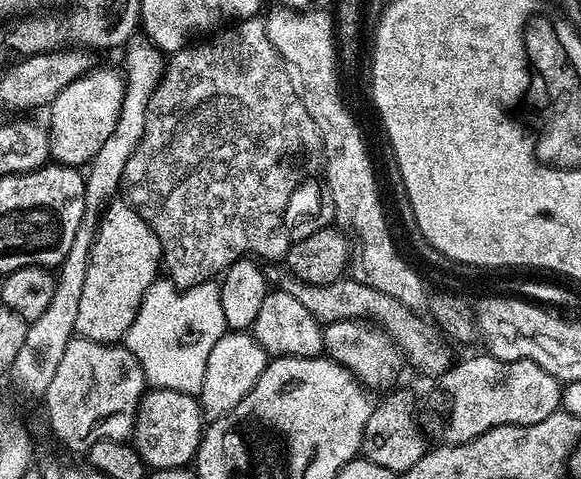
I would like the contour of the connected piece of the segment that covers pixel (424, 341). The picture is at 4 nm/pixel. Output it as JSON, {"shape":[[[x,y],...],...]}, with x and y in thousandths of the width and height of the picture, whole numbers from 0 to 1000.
{"shape":[[[503,570],[487,572],[487,580],[475,589],[477,603],[496,610],[496,618],[509,618],[509,626],[516,626],[516,635],[523,635],[523,643],[530,643],[547,672],[583,672],[594,664],[640,666],[678,708],[704,762],[707,756],[723,779],[747,793],[759,791],[762,777],[776,762],[778,745],[768,733],[769,708],[731,662],[726,666],[714,649],[688,635],[688,626],[647,601],[633,601],[633,593],[620,593],[601,576],[585,578],[571,593],[530,593]]]}

